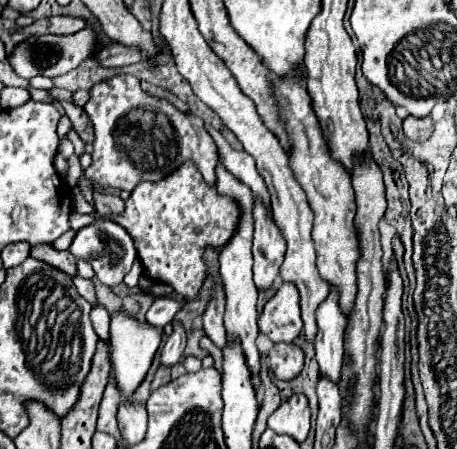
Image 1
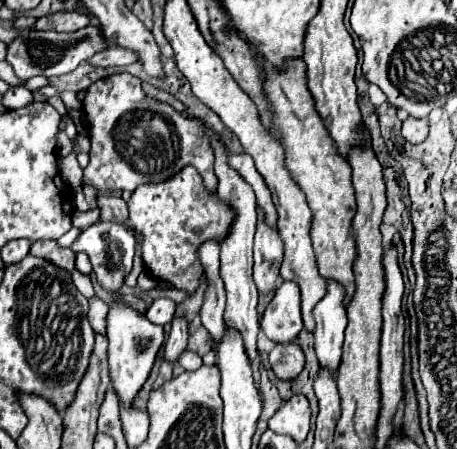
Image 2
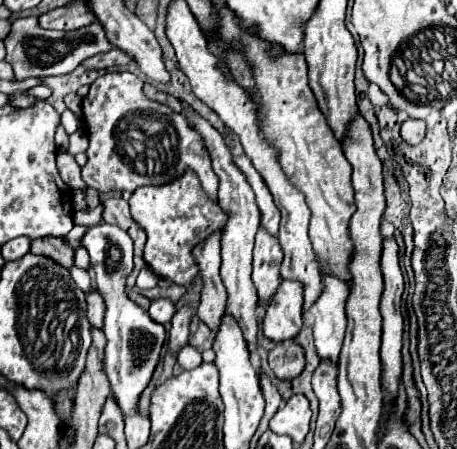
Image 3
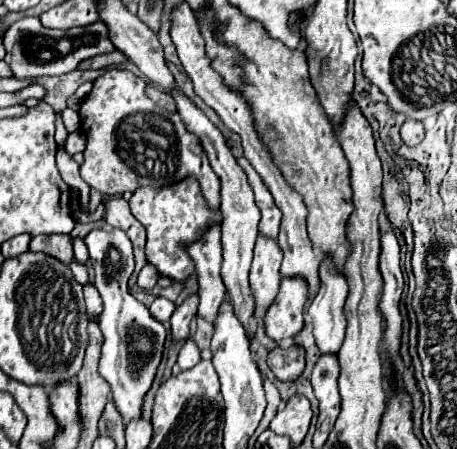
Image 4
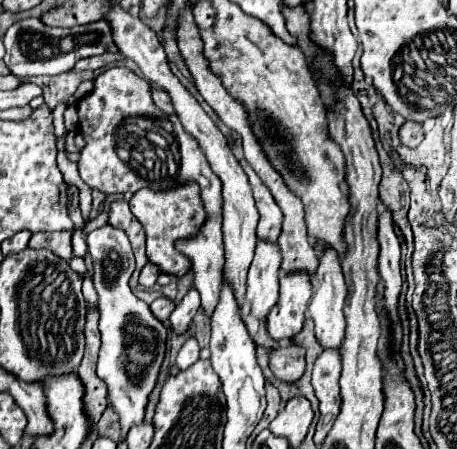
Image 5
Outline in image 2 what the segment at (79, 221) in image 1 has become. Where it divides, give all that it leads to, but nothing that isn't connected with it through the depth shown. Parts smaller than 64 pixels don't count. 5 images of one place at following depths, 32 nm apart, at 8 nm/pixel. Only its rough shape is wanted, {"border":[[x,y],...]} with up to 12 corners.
{"border":[[98,208],[74,212],[72,224],[88,228],[100,220]]}

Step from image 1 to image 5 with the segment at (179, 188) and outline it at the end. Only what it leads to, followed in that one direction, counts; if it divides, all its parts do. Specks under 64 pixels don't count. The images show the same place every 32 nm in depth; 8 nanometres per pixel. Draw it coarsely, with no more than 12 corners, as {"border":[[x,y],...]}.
{"border":[[194,182],[142,188],[130,210],[146,230],[148,260],[166,274],[190,270],[174,248],[206,218]]}

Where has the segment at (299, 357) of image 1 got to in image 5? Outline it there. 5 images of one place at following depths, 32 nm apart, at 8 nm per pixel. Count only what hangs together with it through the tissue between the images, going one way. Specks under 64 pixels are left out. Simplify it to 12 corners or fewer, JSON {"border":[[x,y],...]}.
{"border":[[304,348],[270,352],[270,368],[282,382],[296,382],[306,370]]}

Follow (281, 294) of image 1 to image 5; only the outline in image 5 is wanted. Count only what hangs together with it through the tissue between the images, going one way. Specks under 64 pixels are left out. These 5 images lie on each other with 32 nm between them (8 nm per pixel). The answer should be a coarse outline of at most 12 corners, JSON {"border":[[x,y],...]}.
{"border":[[280,276],[280,300],[266,318],[274,340],[294,338],[306,320],[312,282]]}

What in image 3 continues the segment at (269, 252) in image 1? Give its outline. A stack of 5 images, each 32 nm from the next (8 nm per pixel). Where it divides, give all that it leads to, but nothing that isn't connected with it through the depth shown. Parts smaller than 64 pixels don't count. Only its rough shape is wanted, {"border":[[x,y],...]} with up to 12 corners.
{"border":[[264,228],[256,234],[252,282],[258,304],[280,286],[282,248]]}

